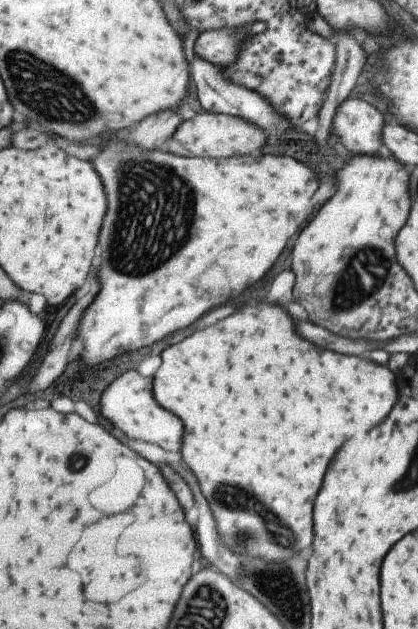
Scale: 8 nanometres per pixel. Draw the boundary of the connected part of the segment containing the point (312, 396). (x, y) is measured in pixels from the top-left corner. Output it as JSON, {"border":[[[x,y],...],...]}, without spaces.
{"border":[[[256,303],[254,307],[238,309],[236,313],[214,323],[212,327],[208,327],[204,331],[196,331],[190,337],[182,339],[180,343],[168,347],[166,351],[162,351],[160,357],[162,357],[160,366],[153,375],[152,396],[159,407],[170,411],[174,416],[178,415],[184,423],[184,443],[181,444],[179,453],[182,454],[182,459],[186,461],[186,465],[190,467],[190,471],[194,473],[194,477],[202,489],[201,492],[204,493],[203,496],[208,501],[208,507],[210,507],[214,521],[216,521],[219,539],[222,537],[222,542],[226,547],[239,557],[245,559],[246,556],[252,556],[262,559],[263,562],[281,563],[292,557],[294,553],[300,553],[302,549],[306,549],[312,541],[312,535],[314,535],[314,531],[312,531],[312,507],[314,507],[314,503],[312,501],[320,489],[320,483],[322,483],[322,477],[324,477],[328,463],[332,461],[338,447],[344,443],[344,437],[352,435],[352,431],[350,431],[352,425],[360,423],[362,429],[368,429],[368,427],[376,427],[376,423],[384,421],[384,417],[388,415],[388,411],[396,403],[397,393],[394,375],[386,367],[380,367],[376,363],[314,347],[312,343],[294,335],[290,317],[284,311],[280,311],[274,305],[266,305],[266,303]]]}

